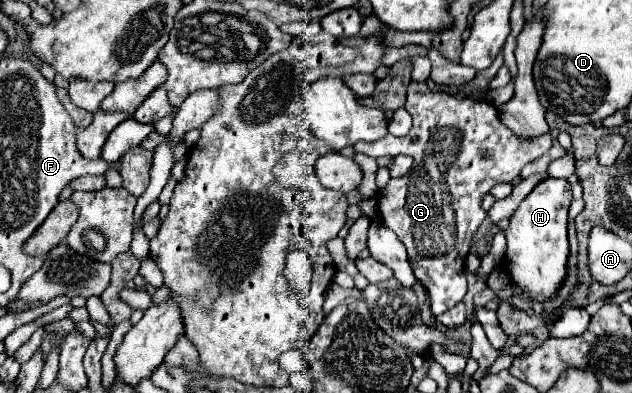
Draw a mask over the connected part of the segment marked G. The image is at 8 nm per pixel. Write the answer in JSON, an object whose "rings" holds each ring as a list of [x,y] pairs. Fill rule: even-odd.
{"rings":[[[410,82],[408,100],[404,108],[412,116],[412,128],[408,136],[396,138],[392,134],[386,134],[382,140],[376,142],[358,142],[354,144],[354,150],[374,158],[398,156],[398,154],[414,158],[414,164],[404,178],[390,180],[388,186],[378,192],[378,208],[380,208],[382,226],[390,228],[404,242],[414,274],[430,294],[432,312],[434,316],[440,316],[446,310],[454,308],[458,302],[462,302],[466,294],[464,260],[470,250],[474,232],[486,218],[486,212],[480,206],[482,198],[490,192],[492,186],[500,182],[512,182],[528,162],[548,152],[548,148],[552,146],[552,136],[542,134],[538,138],[518,138],[510,128],[506,128],[500,122],[498,110],[492,104],[472,98],[458,100],[452,98],[450,94],[430,90],[426,82]],[[484,152],[488,152],[490,156],[484,158],[482,156]]]}

